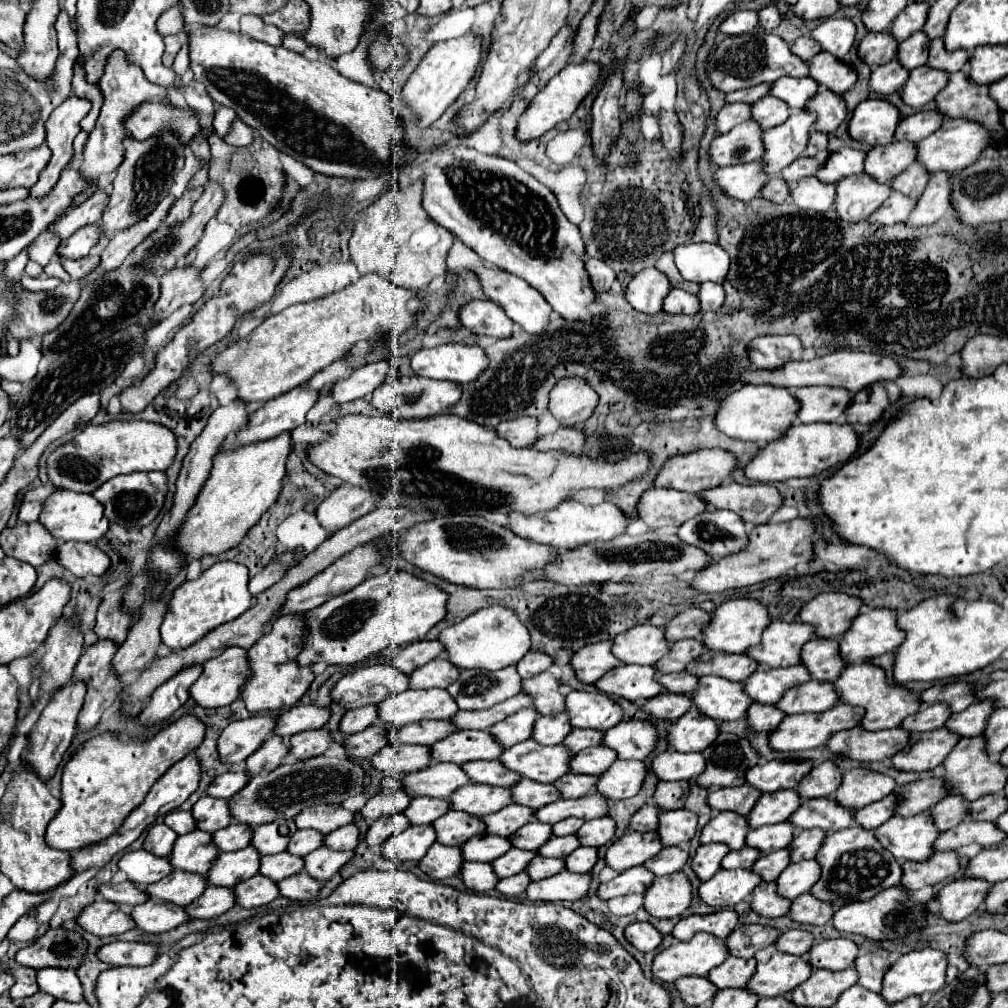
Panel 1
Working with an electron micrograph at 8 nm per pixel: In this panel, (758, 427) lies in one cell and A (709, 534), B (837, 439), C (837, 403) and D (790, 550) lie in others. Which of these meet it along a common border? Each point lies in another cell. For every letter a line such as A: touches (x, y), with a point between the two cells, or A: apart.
A: apart
B: touches (781, 438)
C: touches (800, 405)
D: apart

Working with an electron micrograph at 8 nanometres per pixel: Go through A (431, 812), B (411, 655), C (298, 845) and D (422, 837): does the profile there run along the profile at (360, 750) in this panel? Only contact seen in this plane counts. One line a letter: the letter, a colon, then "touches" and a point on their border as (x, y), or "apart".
A: apart
B: apart
C: apart
D: apart

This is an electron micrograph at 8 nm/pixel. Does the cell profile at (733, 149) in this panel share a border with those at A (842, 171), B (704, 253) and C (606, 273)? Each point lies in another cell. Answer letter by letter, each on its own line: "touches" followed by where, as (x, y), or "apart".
A: apart
B: apart
C: apart

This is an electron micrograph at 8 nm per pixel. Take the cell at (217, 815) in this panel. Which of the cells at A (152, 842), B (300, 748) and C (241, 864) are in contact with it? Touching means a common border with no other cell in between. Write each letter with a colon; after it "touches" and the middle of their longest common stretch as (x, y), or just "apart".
A: apart
B: apart
C: apart

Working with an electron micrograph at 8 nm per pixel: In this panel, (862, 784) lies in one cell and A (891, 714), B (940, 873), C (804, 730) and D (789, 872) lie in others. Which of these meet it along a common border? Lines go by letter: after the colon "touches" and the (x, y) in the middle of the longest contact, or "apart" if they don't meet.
A: apart
B: apart
C: apart
D: apart

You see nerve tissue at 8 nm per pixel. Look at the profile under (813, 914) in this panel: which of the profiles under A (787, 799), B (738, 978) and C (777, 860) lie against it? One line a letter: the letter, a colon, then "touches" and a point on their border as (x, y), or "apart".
A: apart
B: apart
C: apart

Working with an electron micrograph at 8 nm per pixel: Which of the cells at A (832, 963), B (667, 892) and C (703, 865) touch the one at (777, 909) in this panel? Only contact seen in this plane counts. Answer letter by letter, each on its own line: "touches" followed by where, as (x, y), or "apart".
A: apart
B: apart
C: apart

